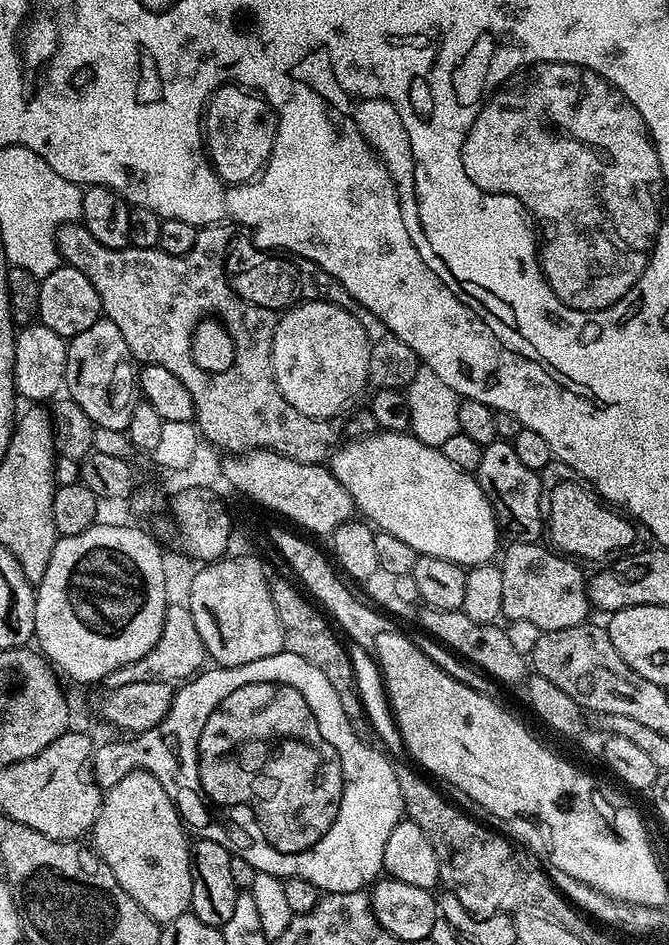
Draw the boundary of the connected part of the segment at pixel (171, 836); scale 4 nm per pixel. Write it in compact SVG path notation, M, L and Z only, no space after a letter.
M141 770L126 774L122 782L103 793L100 813L90 836L96 839L94 848L100 859L110 866L114 878L118 878L118 886L122 886L122 890L146 910L150 919L163 926L185 915L192 906L192 853L187 834L186 825L176 811L176 803L168 797L166 790L162 790L162 782L154 778L154 774Z

